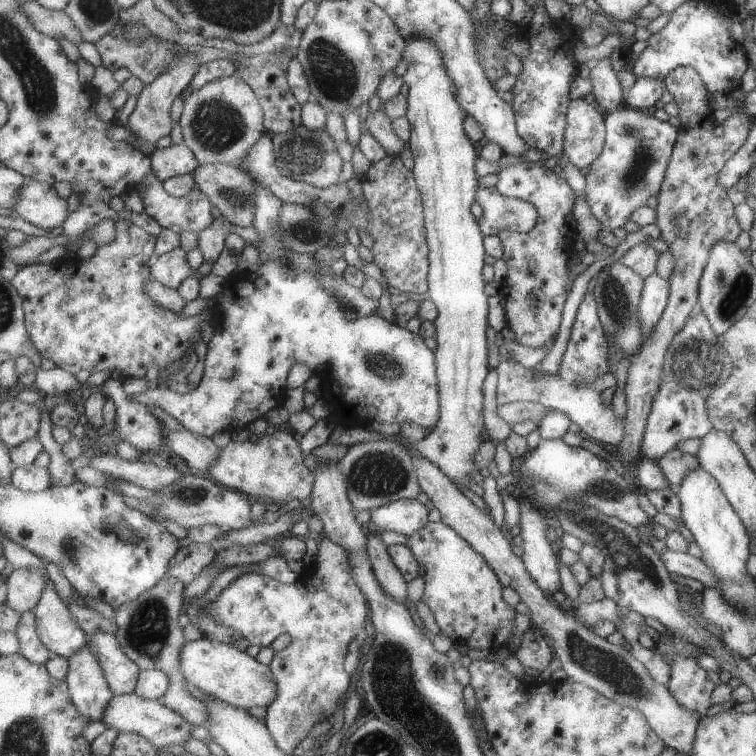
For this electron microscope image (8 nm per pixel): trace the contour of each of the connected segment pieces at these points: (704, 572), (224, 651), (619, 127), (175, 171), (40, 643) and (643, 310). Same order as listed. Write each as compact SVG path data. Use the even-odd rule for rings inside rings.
M667 549L661 556L664 566L668 572L688 576L700 580L705 587L718 588L718 580L714 576L714 572L706 566L706 563L687 552L674 552Z
M203 636L197 641L188 641L182 652L182 668L188 680L204 693L216 696L236 706L249 709L256 706L270 708L280 698L277 675L271 666L242 651L236 645L226 644Z
M630 107L616 109L607 114L605 128L606 140L602 154L590 165L590 173L585 176L585 201L602 227L613 231L616 228L622 228L628 222L630 214L637 208L646 205L648 198L659 196L668 162L670 162L670 155L678 138L678 129L668 121L661 121L654 115L650 116L646 112Z
M186 144L157 148L151 155L156 174L163 181L195 174L201 165L196 153Z
M35 611L23 613L18 633L22 643L20 654L26 656L30 662L46 665L55 657L38 632L38 615Z
M657 272L644 279L642 298L640 298L640 306L638 306L644 339L654 332L654 326L664 314L669 296L669 280L664 280L664 278L658 276Z

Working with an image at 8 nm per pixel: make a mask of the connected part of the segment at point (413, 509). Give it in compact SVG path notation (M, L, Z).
M418 499L401 500L375 508L371 523L382 531L393 530L412 536L428 524L428 513Z

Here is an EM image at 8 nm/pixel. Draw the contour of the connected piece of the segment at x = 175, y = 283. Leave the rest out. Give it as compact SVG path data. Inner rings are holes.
M183 246L155 258L152 268L154 279L175 289L179 289L190 276L202 276L198 269L194 270L194 266L190 264L188 252Z

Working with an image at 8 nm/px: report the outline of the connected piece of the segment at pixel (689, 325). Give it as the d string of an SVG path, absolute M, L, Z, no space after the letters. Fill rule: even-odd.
M704 312L688 319L666 351L661 383L652 402L640 445L641 456L653 461L658 460L679 442L704 438L714 429L706 410L706 398L712 394L713 388L722 386L732 376L732 370L734 362L724 350L722 342L718 342L718 335L710 326Z

